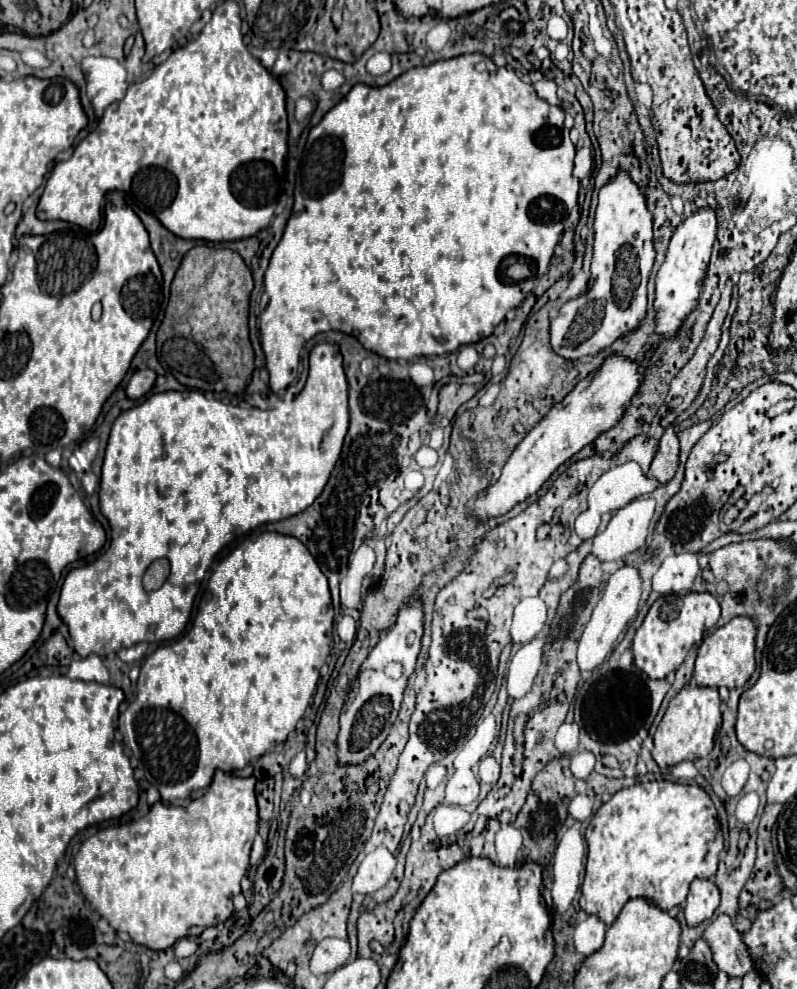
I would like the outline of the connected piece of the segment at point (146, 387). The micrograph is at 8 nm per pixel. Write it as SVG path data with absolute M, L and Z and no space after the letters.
M151 369L135 371L135 373L133 373L133 377L129 379L127 387L125 387L127 397L129 397L129 399L133 399L133 401L141 399L143 395L147 395L147 393L151 391L153 383L155 383L155 371L151 371Z

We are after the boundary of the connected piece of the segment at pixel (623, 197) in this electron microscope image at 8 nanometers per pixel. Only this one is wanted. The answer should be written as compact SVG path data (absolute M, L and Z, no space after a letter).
M619 171L617 177L599 191L599 205L595 211L595 245L591 263L591 281L583 295L567 301L559 313L551 319L551 347L557 355L567 361L577 361L581 357L593 357L621 339L625 333L635 331L647 315L647 279L653 267L653 233L651 233L651 213L647 211L645 197L639 187L629 179L627 173Z

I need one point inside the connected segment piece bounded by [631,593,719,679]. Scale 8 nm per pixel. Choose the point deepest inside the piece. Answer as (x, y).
(659, 646)

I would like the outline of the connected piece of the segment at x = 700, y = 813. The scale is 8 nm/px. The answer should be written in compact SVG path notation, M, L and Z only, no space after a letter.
M653 781L653 783L635 783L633 787L617 791L601 809L593 815L587 825L587 863L585 879L581 885L579 905L587 915L599 917L607 927L617 919L623 905L629 899L647 899L655 907L669 911L681 907L689 885L695 879L711 879L703 871L703 861L713 847L713 841L719 833L719 823L715 819L715 807L711 797L699 785L681 785L671 781Z

